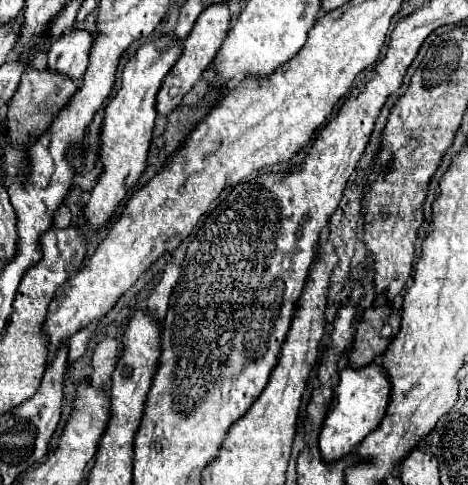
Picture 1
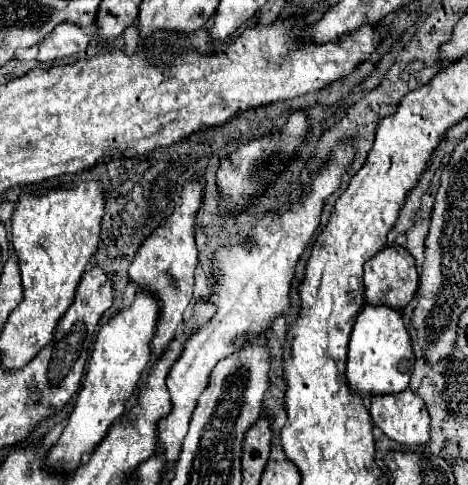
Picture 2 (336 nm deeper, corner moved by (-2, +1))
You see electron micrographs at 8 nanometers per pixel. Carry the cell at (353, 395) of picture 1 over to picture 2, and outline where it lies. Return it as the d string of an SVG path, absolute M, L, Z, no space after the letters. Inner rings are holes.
M367 304L357 316L349 340L347 384L351 392L369 398L403 392L413 374L413 364L415 364L415 354L401 312L391 312L391 308L383 306L371 308L371 304Z

